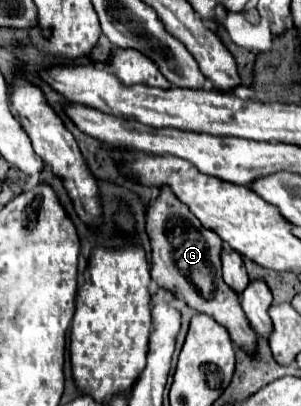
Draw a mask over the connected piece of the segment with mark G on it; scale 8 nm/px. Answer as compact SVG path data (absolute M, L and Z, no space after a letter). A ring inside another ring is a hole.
M167 185L159 189L159 197L153 201L153 205L147 211L147 235L151 239L151 249L153 249L151 279L159 287L171 289L191 309L211 315L219 325L223 325L229 331L237 347L245 351L253 351L255 333L251 333L247 325L247 317L237 297L237 293L241 293L249 283L241 253L237 253L235 249L221 251L223 247L221 237L213 229L203 227L201 221L189 211L185 203L177 199L177 195ZM219 251L221 251L221 261L219 261ZM221 265L223 265L223 277L221 277Z

